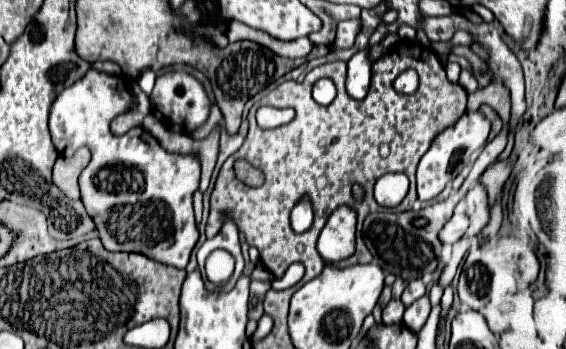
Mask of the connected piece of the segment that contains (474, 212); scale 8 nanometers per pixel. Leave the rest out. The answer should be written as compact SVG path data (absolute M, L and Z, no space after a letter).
M475 184L469 188L469 192L465 194L465 214L469 216L471 224L465 230L465 234L477 234L487 222L489 222L489 208L487 208L487 194L483 190L481 184Z

